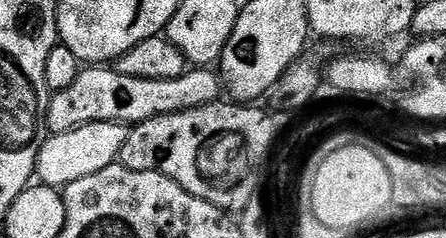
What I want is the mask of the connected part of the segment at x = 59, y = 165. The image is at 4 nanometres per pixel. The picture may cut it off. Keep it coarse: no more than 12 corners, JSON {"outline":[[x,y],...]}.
{"outline":[[93,121],[47,136],[37,180],[65,187],[121,158],[130,129]]}

